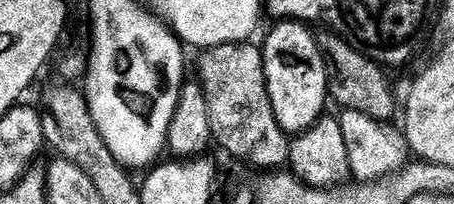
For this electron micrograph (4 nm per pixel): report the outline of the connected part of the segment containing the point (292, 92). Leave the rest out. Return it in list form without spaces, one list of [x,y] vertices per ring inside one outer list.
[[[279,20],[274,23],[271,35],[261,42],[263,63],[265,64],[265,80],[269,88],[269,100],[273,104],[273,112],[277,116],[277,124],[289,136],[296,136],[307,131],[320,118],[324,117],[326,106],[329,106],[327,92],[327,69],[323,63],[323,54],[319,51],[316,35],[304,23],[298,20]]]

